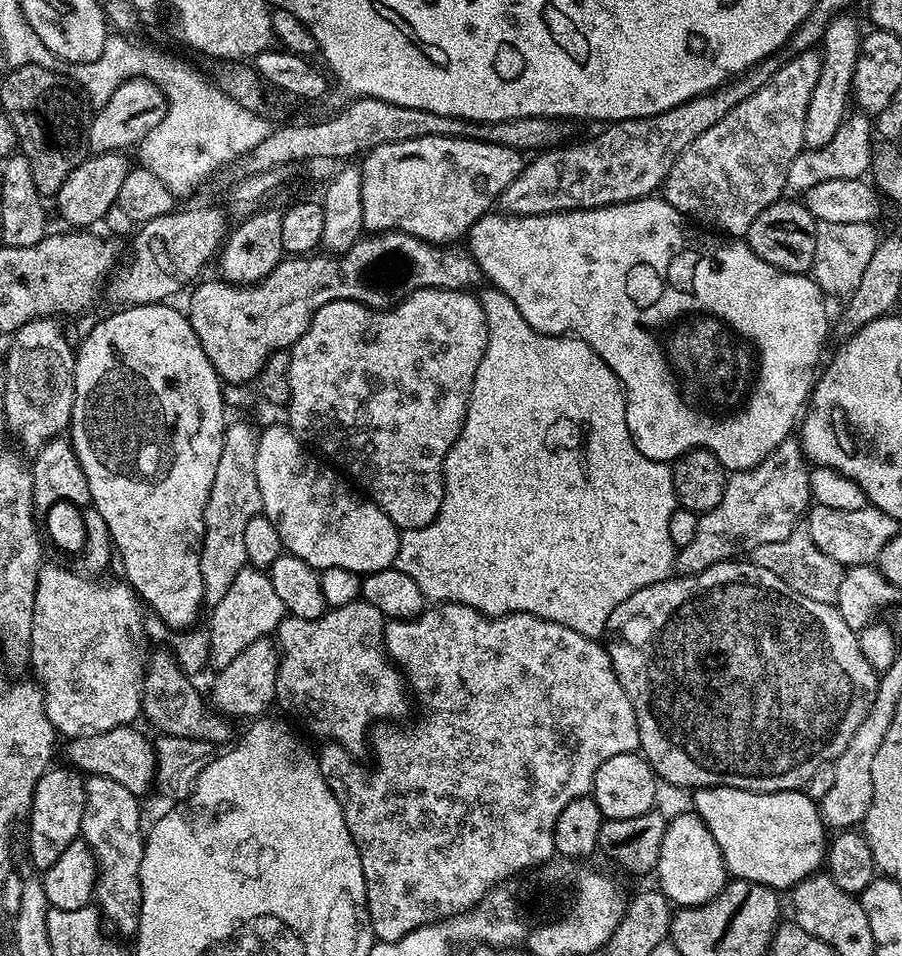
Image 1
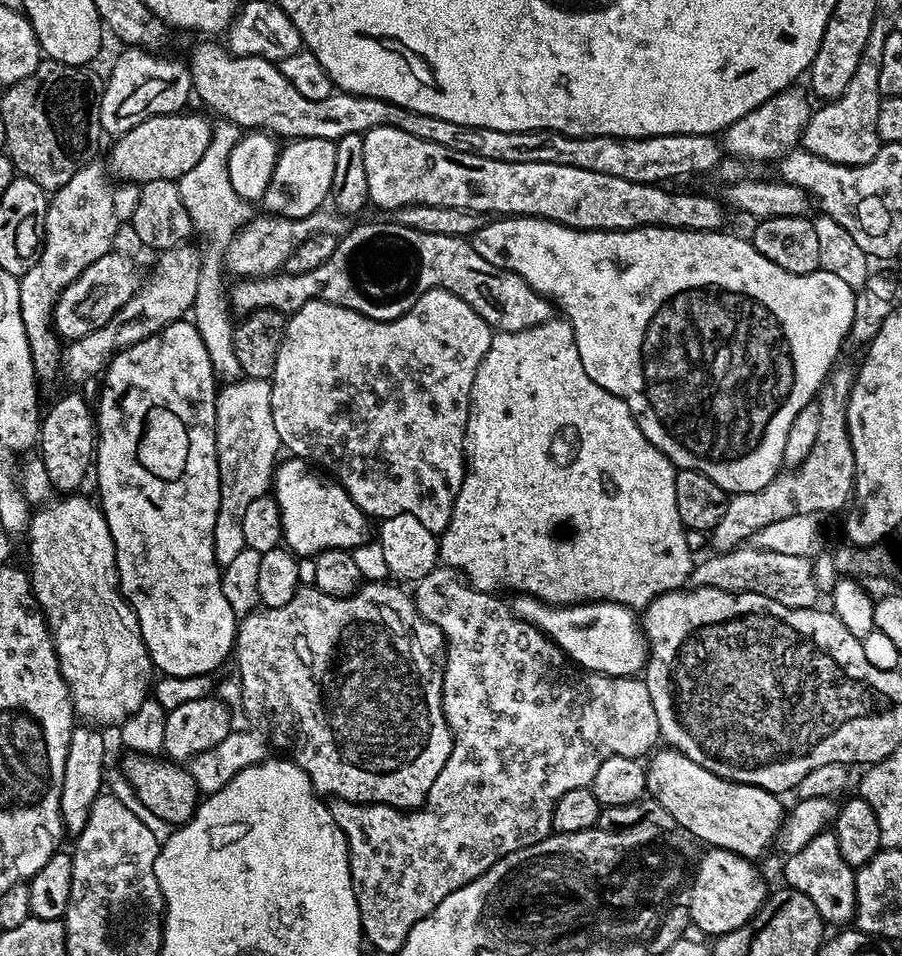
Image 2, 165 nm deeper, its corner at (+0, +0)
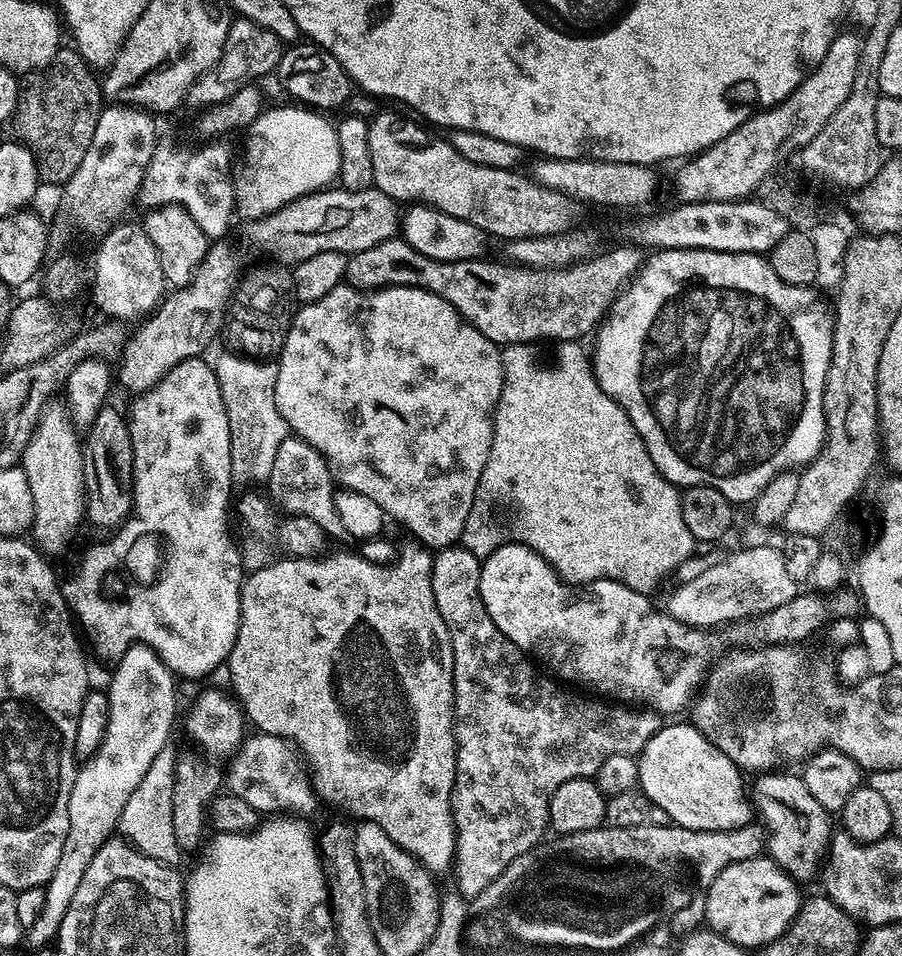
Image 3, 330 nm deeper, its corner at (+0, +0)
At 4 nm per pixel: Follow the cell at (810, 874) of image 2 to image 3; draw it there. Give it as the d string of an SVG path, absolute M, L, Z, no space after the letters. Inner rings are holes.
M776 770L771 774L757 775L756 785L750 788L750 796L759 815L760 812L764 815L762 822L766 827L767 855L793 880L812 880L821 875L834 835L834 827L828 821L830 812L810 794L803 778L799 775L783 776L782 773Z

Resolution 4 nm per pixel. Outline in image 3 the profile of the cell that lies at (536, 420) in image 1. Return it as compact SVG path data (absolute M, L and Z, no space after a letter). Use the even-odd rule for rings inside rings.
M560 342L555 345L556 357L552 364L540 364L540 356L535 352L532 344L509 344L503 349L504 358L504 385L502 394L496 402L496 409L492 414L492 445L490 446L490 458L486 458L486 466L482 470L482 478L478 482L478 490L474 498L474 506L470 510L468 528L470 536L472 532L471 547L476 550L486 548L493 550L502 543L500 532L496 529L496 516L504 512L508 519L508 532L513 541L524 544L550 565L562 581L570 585L586 585L595 580L613 580L616 583L625 584L630 590L645 594L652 591L675 573L672 560L680 556L680 520L682 519L682 506L680 500L672 500L672 492L677 489L654 466L638 430L630 422L626 410L614 398L610 398L600 389L596 376L592 373L592 362L589 353L584 353L585 345L580 342Z

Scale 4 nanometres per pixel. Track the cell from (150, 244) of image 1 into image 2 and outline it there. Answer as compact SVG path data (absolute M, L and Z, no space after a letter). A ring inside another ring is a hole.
M110 251L98 262L86 266L66 290L58 298L58 302L52 311L52 327L56 330L56 335L65 341L71 342L106 326L114 314L134 298L134 294L139 290L142 283L142 276L136 273L136 268L132 265L133 261L122 253Z

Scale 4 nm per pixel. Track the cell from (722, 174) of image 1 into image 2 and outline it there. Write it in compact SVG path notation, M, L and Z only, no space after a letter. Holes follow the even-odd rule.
M800 86L787 88L774 98L762 102L750 114L738 118L722 133L722 148L725 153L737 156L740 160L773 160L779 162L793 151L800 143L800 135L814 111L813 101L809 93L800 89ZM805 92L805 93L804 93ZM809 100L809 101L808 101Z

